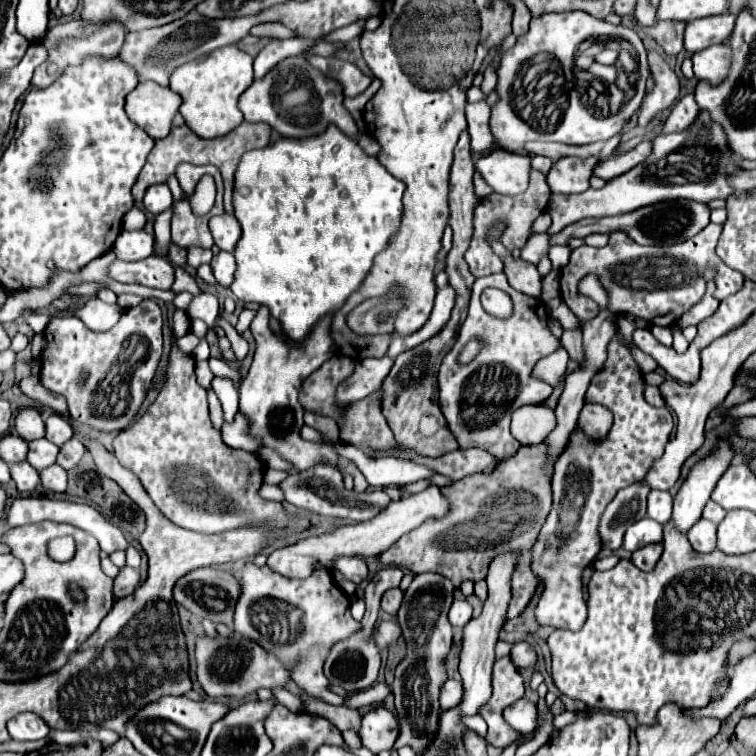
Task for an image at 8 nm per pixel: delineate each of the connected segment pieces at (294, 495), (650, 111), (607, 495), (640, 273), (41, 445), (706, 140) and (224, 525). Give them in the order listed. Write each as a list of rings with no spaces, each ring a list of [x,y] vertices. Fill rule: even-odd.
[[[316,463],[308,471],[290,471],[288,477],[280,483],[280,489],[284,491],[284,499],[300,509],[306,509],[306,511],[312,511],[318,515],[326,515],[326,517],[338,517],[338,519],[344,519],[350,523],[374,519],[380,511],[384,511],[392,503],[392,499],[388,497],[388,493],[384,489],[374,489],[364,495],[344,489],[342,473],[338,469],[338,465],[330,465],[330,463]]]
[[[658,49],[648,51],[648,63],[650,63],[654,87],[642,101],[638,113],[638,127],[646,127],[658,113],[670,109],[674,101],[680,97],[680,79],[674,73],[674,69],[664,61]]]
[[[612,339],[612,343],[608,345],[606,365],[590,381],[584,403],[598,403],[598,405],[608,407],[614,415],[614,423],[612,423],[608,435],[604,439],[600,439],[600,443],[586,439],[586,435],[580,433],[578,429],[570,435],[570,445],[566,447],[566,451],[560,455],[560,459],[554,465],[552,511],[550,511],[546,523],[542,525],[538,541],[532,547],[530,567],[538,575],[540,585],[544,587],[542,595],[536,603],[536,609],[534,609],[534,619],[538,621],[538,625],[550,625],[550,627],[560,627],[560,629],[570,629],[570,631],[578,631],[584,625],[586,615],[588,615],[588,605],[586,605],[586,599],[582,593],[582,571],[588,567],[588,563],[600,551],[600,537],[596,535],[596,523],[598,523],[600,515],[604,513],[606,505],[614,499],[614,495],[622,487],[628,487],[634,481],[640,481],[646,475],[652,461],[662,455],[664,445],[668,443],[668,437],[674,427],[672,415],[668,409],[656,409],[656,407],[648,405],[642,395],[642,387],[644,387],[644,379],[642,379],[640,369],[634,363],[630,351],[618,339]]]
[[[710,223],[704,227],[696,237],[676,245],[676,247],[642,247],[636,241],[628,239],[628,235],[616,231],[610,235],[610,241],[606,247],[596,249],[582,245],[572,251],[570,263],[562,269],[560,275],[560,295],[564,303],[570,307],[570,311],[578,317],[580,325],[576,329],[564,329],[560,341],[562,347],[568,351],[570,359],[578,365],[584,363],[584,347],[582,347],[582,325],[596,317],[598,305],[584,295],[578,295],[578,281],[588,273],[598,273],[604,289],[608,291],[608,309],[612,313],[632,313],[640,319],[646,319],[652,325],[672,325],[680,319],[680,315],[696,305],[702,295],[706,293],[706,283],[702,279],[704,267],[716,267],[716,291],[714,297],[720,301],[732,293],[736,293],[744,277],[730,269],[718,255],[716,255],[716,243],[720,239],[722,225]],[[622,301],[622,305],[620,305]]]
[[[38,439],[38,441],[32,441],[28,443],[30,445],[30,451],[28,451],[28,463],[36,469],[36,471],[42,471],[50,465],[56,463],[56,457],[60,453],[60,447],[56,447],[54,443],[46,441],[46,439]]]
[[[700,113],[696,119],[696,127],[682,131],[680,135],[664,135],[652,141],[652,155],[636,165],[626,175],[620,175],[608,181],[602,189],[588,189],[578,195],[560,195],[550,193],[548,213],[552,217],[552,225],[548,229],[550,235],[560,231],[564,225],[574,223],[584,217],[610,217],[634,211],[636,207],[644,207],[648,203],[658,203],[664,199],[696,199],[700,203],[708,203],[710,199],[726,199],[734,193],[728,183],[728,171],[736,171],[734,165],[736,155],[732,155],[724,147],[724,131],[716,127],[708,119],[708,115]]]
[[[172,343],[166,383],[162,391],[158,393],[156,401],[148,407],[148,411],[134,423],[134,427],[126,427],[114,437],[112,453],[122,467],[130,469],[142,481],[146,493],[152,497],[154,505],[162,511],[162,515],[168,517],[178,527],[212,535],[212,533],[228,531],[230,527],[252,523],[252,519],[280,519],[280,523],[276,523],[276,537],[284,531],[302,531],[308,527],[308,519],[290,517],[280,503],[258,497],[258,489],[264,483],[262,481],[264,465],[254,453],[228,447],[222,441],[220,433],[212,429],[212,423],[208,417],[206,389],[200,387],[196,381],[194,359],[190,355],[182,355],[176,343]]]

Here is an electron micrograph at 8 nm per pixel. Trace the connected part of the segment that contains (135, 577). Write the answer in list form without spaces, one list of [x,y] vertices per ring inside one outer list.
[[[122,567],[118,577],[114,579],[114,597],[124,597],[130,595],[140,583],[140,573],[134,567]]]

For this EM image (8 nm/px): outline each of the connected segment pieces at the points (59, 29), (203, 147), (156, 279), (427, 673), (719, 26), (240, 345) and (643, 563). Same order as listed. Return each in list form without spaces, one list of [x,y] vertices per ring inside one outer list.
[[[68,21],[50,27],[50,31],[44,37],[44,45],[48,47],[48,63],[40,65],[34,71],[32,77],[32,87],[44,89],[52,85],[68,65],[80,65],[84,57],[104,57],[104,59],[114,59],[124,43],[124,27],[116,27],[116,23],[108,23],[108,27],[80,27],[80,21]]]
[[[242,123],[242,125],[238,125],[236,129],[232,129],[224,137],[202,139],[188,125],[174,127],[168,137],[156,141],[154,149],[150,151],[150,155],[146,159],[146,165],[142,167],[142,171],[138,175],[138,181],[132,187],[132,195],[134,195],[136,201],[140,201],[144,197],[144,191],[150,185],[154,185],[154,183],[166,183],[166,179],[176,173],[176,167],[180,163],[216,165],[220,169],[220,173],[222,173],[222,179],[224,179],[224,209],[226,209],[228,215],[232,215],[234,213],[234,207],[232,207],[232,189],[234,189],[234,173],[236,173],[236,167],[238,167],[238,163],[240,163],[240,159],[242,159],[242,155],[246,151],[266,147],[270,143],[270,133],[272,133],[272,127],[268,127],[266,123],[254,123],[254,125],[252,123]]]
[[[150,255],[142,261],[114,259],[108,267],[108,277],[120,283],[140,283],[154,289],[170,289],[174,281],[174,269],[162,257]]]
[[[438,573],[416,575],[406,589],[402,607],[398,611],[408,655],[396,669],[396,679],[392,683],[392,695],[400,717],[400,735],[394,747],[400,749],[408,743],[416,755],[420,753],[420,747],[428,745],[432,731],[436,731],[436,715],[440,711],[438,689],[448,679],[442,663],[452,647],[452,625],[448,621],[448,609],[454,601],[454,589],[454,583]]]
[[[734,13],[704,17],[688,23],[684,33],[684,49],[690,53],[698,53],[710,45],[726,43],[734,29],[734,23],[736,23]]]
[[[224,317],[218,319],[218,325],[220,325],[220,329],[226,333],[226,337],[230,339],[234,355],[236,355],[236,357],[246,357],[246,353],[248,353],[248,343],[246,343],[238,333],[236,333],[236,329],[234,329],[234,327],[224,319]]]
[[[658,543],[658,545],[646,545],[640,551],[632,553],[632,563],[638,569],[642,569],[642,571],[652,571],[654,565],[656,565],[656,561],[660,559],[660,555],[662,555],[662,543]]]

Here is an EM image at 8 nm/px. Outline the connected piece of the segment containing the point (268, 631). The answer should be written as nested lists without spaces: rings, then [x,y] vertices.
[[[246,561],[244,567],[232,571],[232,575],[240,583],[234,631],[248,639],[256,639],[266,651],[280,655],[280,659],[296,661],[304,655],[304,663],[298,663],[292,675],[294,683],[308,697],[330,705],[342,705],[342,697],[328,689],[330,681],[324,677],[322,665],[330,645],[348,639],[354,631],[360,631],[361,625],[352,619],[348,595],[334,585],[332,573],[324,567],[316,567],[310,577],[292,579],[278,575],[268,565],[258,567],[252,561]]]

